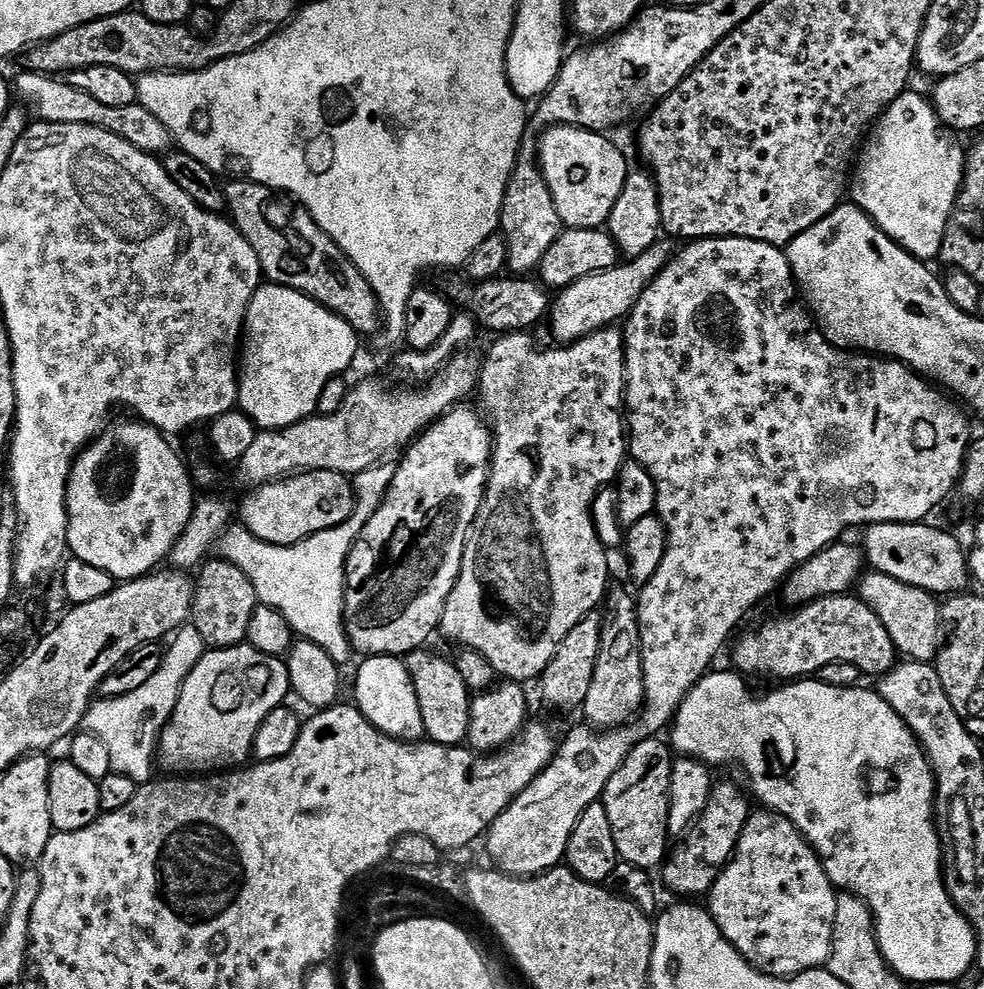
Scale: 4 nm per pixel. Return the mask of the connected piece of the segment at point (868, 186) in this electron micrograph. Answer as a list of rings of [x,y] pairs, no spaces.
[[[904,91],[893,104],[885,108],[884,115],[871,129],[850,180],[850,200],[910,255],[925,262],[932,262],[932,259],[935,261],[939,257],[948,219],[960,193],[966,152],[963,147],[960,149],[953,129],[936,113],[936,106],[931,99],[927,95],[919,96],[912,91]]]

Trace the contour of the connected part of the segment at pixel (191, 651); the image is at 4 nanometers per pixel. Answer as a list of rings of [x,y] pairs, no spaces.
[[[188,632],[188,636],[180,640],[180,644],[175,644],[176,648],[173,648],[171,644],[167,645],[166,650],[171,652],[172,656],[176,656],[176,660],[172,660],[172,664],[164,668],[164,676],[158,676],[160,680],[151,676],[144,685],[144,692],[134,690],[133,693],[112,694],[108,696],[109,700],[93,699],[87,705],[82,716],[83,731],[93,732],[95,736],[102,738],[102,742],[106,742],[106,750],[110,750],[113,773],[126,775],[138,786],[143,786],[153,779],[152,767],[158,764],[157,756],[161,737],[156,734],[156,724],[153,724],[153,719],[148,716],[148,710],[144,704],[149,704],[148,700],[152,700],[152,684],[168,684],[168,688],[172,688],[172,684],[176,684],[176,676],[180,676],[180,668],[188,668],[188,664],[195,667],[192,660],[199,662],[196,652],[205,652],[200,649],[204,642],[205,640],[196,640],[196,636]]]

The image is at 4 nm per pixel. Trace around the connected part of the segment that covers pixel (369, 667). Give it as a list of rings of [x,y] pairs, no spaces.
[[[396,654],[369,655],[368,660],[356,672],[355,707],[377,730],[398,740],[420,742],[425,739],[426,729],[420,699],[408,672],[407,663]]]

